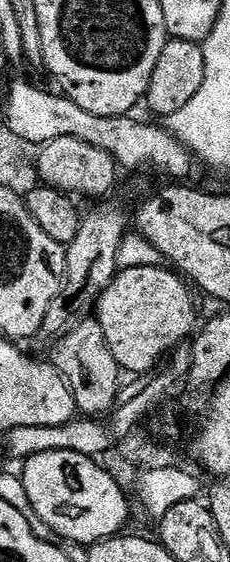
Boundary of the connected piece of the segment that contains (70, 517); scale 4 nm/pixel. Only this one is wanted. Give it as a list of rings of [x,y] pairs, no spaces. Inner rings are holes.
[[[55,450],[26,459],[25,469],[19,472],[37,517],[65,540],[82,546],[111,539],[124,529],[121,527],[129,520],[126,489],[108,467],[100,468],[97,464],[98,461],[91,456],[71,450]]]

